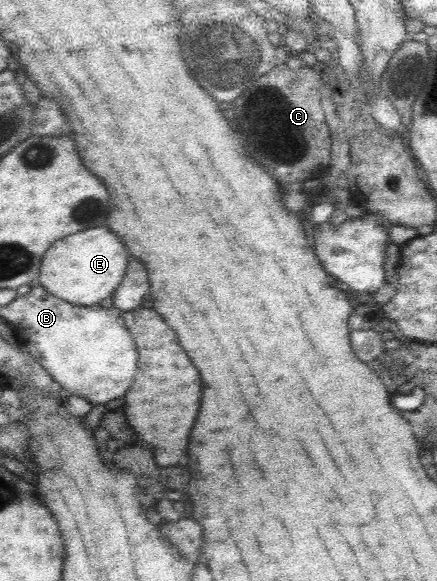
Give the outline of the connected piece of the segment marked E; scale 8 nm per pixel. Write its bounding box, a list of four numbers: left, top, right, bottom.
[38,226,131,306]

